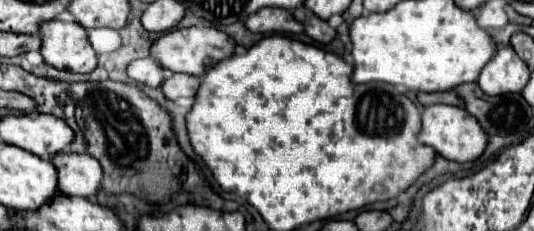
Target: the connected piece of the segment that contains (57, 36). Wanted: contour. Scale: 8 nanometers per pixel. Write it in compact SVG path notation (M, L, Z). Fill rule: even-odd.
M47 21L41 25L41 41L43 59L55 69L91 73L97 67L97 53L87 39L87 29L77 23Z

